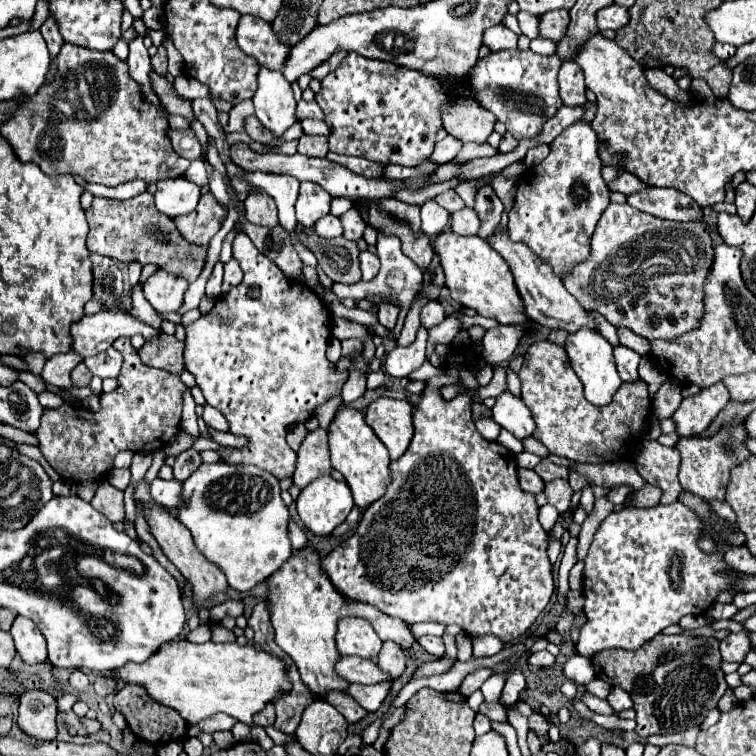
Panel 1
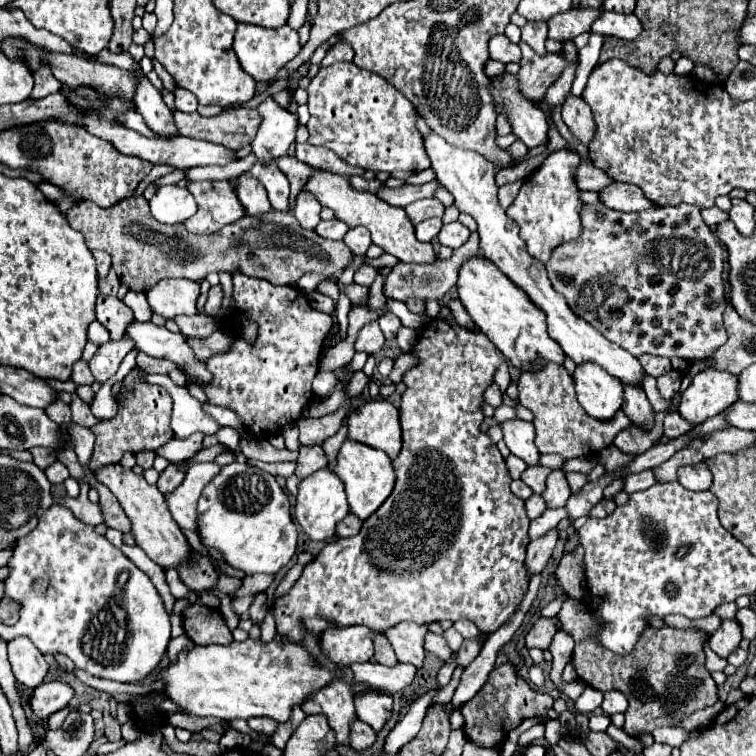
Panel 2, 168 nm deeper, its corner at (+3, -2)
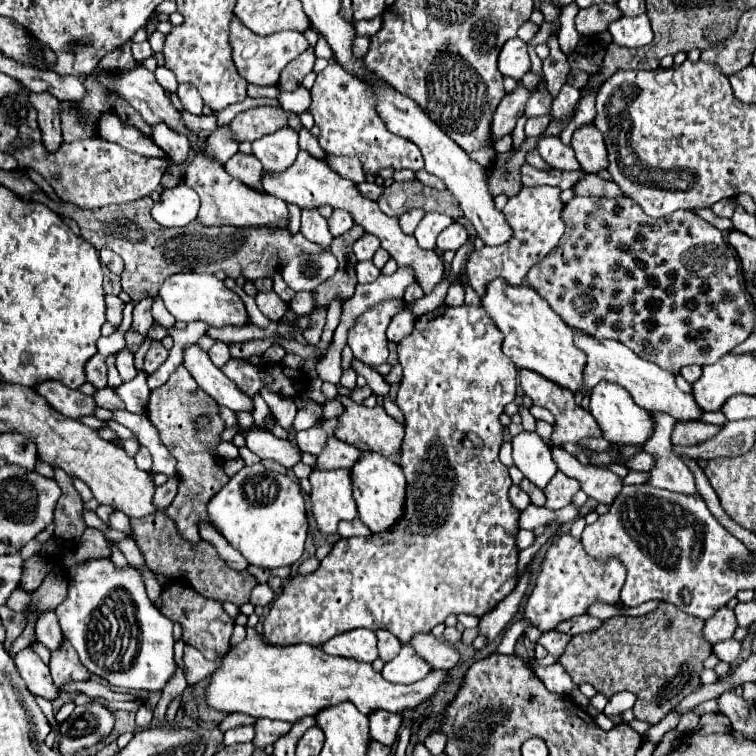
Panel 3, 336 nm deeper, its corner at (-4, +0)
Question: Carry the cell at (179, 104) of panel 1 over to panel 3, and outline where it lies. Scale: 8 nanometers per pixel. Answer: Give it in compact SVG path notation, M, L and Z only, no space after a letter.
M257 106L253 110L245 110L227 124L237 142L255 142L261 136L271 134L283 126L287 126L285 112L271 106Z

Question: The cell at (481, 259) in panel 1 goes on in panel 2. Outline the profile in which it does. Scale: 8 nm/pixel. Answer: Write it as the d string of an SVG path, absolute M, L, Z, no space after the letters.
M472 256L462 264L458 276L458 296L468 310L474 324L494 342L494 346L504 354L504 358L518 370L542 370L546 364L562 366L566 354L564 350L548 336L546 314L534 306L528 294L514 286L492 262L486 262L482 256Z

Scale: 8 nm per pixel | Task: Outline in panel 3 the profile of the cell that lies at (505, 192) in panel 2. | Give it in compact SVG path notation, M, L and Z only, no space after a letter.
M582 92L579 104L575 111L575 118L571 124L560 134L560 139L565 141L565 144L571 146L573 132L581 124L592 122L596 116L595 98L597 92Z

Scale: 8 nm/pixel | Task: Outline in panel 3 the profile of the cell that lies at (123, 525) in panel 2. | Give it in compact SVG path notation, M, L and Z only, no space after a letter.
M165 512L145 516L145 518L131 518L131 538L137 542L141 554L145 556L149 570L159 572L163 576L173 576L175 580L183 580L183 582L187 580L191 588L195 588L197 592L201 592L205 598L211 598L211 600L219 600L219 602L229 600L237 606L243 606L245 602L249 602L249 594L253 586L257 584L257 580L247 570L237 572L229 568L217 556L211 544L201 540L197 546L193 546L187 540L183 540L175 524L169 520Z

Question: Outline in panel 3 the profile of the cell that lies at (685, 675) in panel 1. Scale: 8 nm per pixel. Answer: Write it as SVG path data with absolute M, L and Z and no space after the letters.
M661 602L655 612L645 616L613 616L597 630L583 632L571 638L567 650L559 658L575 684L589 682L601 690L629 690L637 696L635 718L657 724L677 704L701 686L703 660L713 652L713 646L703 638L705 622Z

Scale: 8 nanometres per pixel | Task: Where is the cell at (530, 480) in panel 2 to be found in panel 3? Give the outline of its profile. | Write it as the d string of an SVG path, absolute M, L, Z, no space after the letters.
M521 480L521 484L519 484L529 496L531 496L531 502L533 504L537 504L537 506L543 506L545 504L545 492L541 490L541 488L533 488L533 484L529 484L529 480Z

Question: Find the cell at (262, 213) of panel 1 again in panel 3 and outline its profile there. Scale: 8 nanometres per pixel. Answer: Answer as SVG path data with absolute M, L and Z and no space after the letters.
M235 154L233 158L229 158L229 162L225 164L225 170L241 180L243 184L247 186L253 186L253 190L259 190L259 192L265 192L261 190L261 176L263 176L263 166L261 162L251 154L251 156L245 156L245 154Z

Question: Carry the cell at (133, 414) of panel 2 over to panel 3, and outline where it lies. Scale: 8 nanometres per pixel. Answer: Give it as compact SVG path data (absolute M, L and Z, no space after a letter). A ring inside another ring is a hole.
M185 366L177 368L177 372L171 374L171 378L161 386L151 390L149 404L147 404L147 416L151 424L159 430L161 442L167 446L171 456L177 460L177 472L179 472L179 492L171 506L165 510L167 516L177 524L177 530L181 532L183 540L189 540L191 544L199 544L199 520L207 518L207 502L209 498L219 492L227 482L229 476L223 472L221 460L213 456L215 446L219 444L219 434L223 432L223 420L217 414L217 402L205 394L193 376L187 372ZM199 414L205 414L211 418L211 426L207 430L195 428L195 418Z

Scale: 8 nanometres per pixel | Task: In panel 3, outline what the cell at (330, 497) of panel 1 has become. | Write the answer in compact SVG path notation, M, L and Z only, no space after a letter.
M313 470L309 480L311 512L321 534L335 534L341 520L357 518L349 470Z

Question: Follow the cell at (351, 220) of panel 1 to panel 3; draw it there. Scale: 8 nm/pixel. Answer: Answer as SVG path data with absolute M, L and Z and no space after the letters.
M363 234L363 236L355 242L353 252L355 252L357 260L371 260L373 254L377 252L377 248L379 248L379 240L377 240L373 234Z

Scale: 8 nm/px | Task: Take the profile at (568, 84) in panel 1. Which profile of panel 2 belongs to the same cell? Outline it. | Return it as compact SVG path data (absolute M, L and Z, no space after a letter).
M566 96L566 102L562 104L562 120L568 126L570 134L584 146L588 146L594 138L596 124L592 120L590 108L582 98L570 98Z

